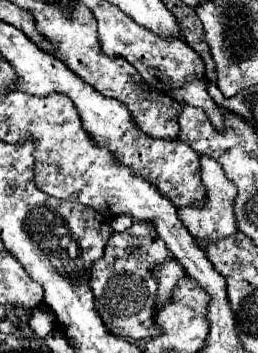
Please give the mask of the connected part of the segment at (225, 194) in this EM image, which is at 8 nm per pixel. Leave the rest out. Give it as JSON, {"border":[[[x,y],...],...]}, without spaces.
{"border":[[[200,157],[202,163],[202,183],[206,187],[206,203],[204,207],[182,207],[178,209],[178,219],[186,225],[192,237],[198,237],[200,241],[214,243],[222,237],[234,235],[238,231],[236,227],[236,217],[234,217],[234,197],[236,197],[236,187],[226,179],[222,167],[212,161],[210,157]]]}

